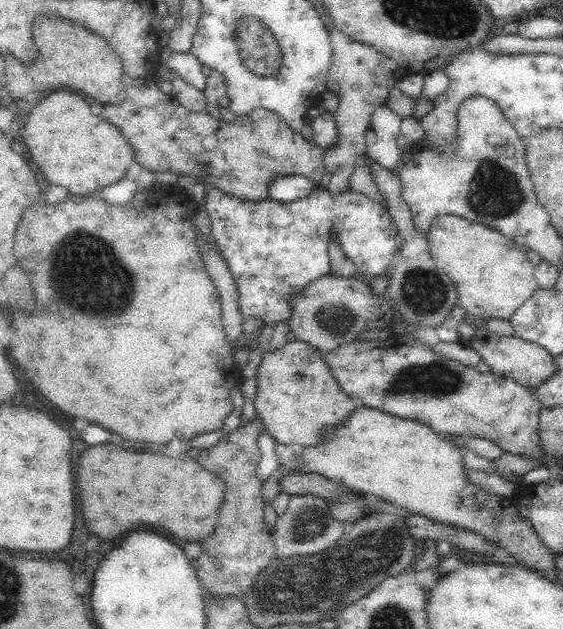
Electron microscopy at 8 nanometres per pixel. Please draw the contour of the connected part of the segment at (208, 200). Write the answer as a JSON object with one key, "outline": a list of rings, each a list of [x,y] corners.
{"outline":[[[206,185],[201,202],[211,219],[211,234],[215,248],[223,257],[235,285],[239,299],[239,313],[245,320],[263,321],[263,328],[286,323],[290,318],[288,299],[309,286],[310,282],[330,273],[331,261],[328,253],[329,230],[336,228],[339,242],[345,254],[355,263],[357,276],[370,280],[391,272],[400,250],[395,219],[385,205],[371,200],[363,194],[346,192],[331,195],[321,188],[313,189],[307,196],[293,202],[282,203],[269,198],[259,201],[243,200],[224,193],[220,188]]]}

